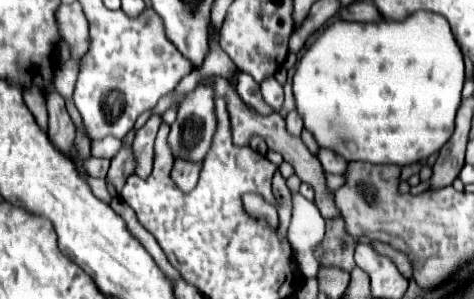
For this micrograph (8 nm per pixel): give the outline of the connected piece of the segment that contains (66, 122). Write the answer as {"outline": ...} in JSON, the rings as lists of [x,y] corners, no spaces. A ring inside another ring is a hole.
{"outline":[[[53,92],[47,96],[47,112],[49,112],[49,140],[51,144],[71,158],[73,138],[75,138],[75,124],[65,108],[65,100],[59,92]]]}

